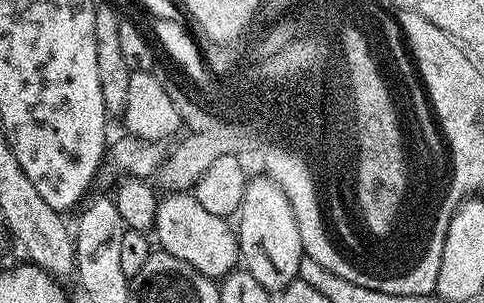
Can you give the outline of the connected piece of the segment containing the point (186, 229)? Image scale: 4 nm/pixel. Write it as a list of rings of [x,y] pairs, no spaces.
[[[167,194],[159,200],[153,236],[157,244],[159,239],[158,247],[162,251],[188,262],[189,266],[193,266],[201,274],[222,278],[236,271],[240,263],[239,237],[236,229],[227,224],[230,223],[224,217],[209,214],[209,210],[204,210],[194,195]]]

